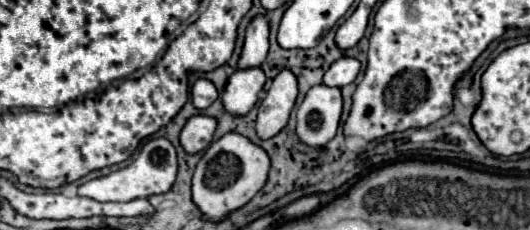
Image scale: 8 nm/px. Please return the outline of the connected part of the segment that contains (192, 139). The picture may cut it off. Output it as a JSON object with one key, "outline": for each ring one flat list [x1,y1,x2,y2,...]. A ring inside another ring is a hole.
{"outline":[[193,116,187,120,187,124,181,130,181,146,187,154,197,154,205,150,211,140,213,132,217,128,215,118,211,116]]}

